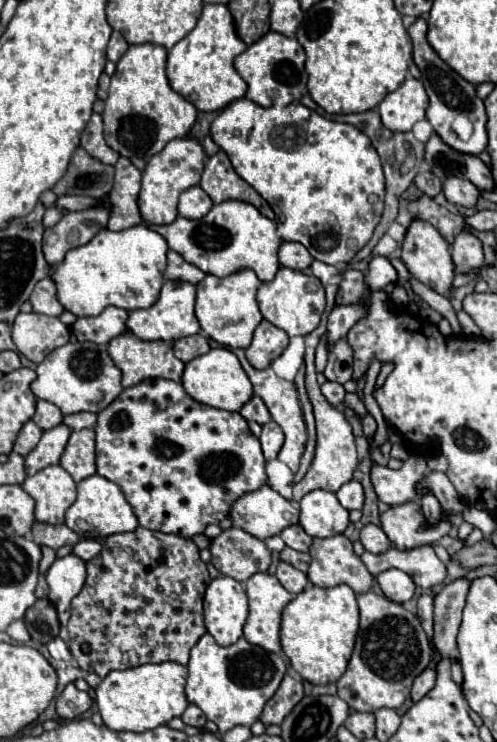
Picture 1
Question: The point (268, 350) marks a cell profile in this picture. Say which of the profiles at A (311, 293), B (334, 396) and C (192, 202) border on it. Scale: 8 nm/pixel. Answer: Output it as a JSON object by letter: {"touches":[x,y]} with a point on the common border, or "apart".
{"A":{"touches":[276,326]},"B":"apart","C":"apart"}

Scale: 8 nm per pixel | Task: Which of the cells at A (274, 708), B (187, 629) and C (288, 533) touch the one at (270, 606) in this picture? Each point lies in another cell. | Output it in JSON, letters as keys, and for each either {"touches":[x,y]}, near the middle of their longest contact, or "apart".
{"A":"apart","B":"apart","C":"apart"}

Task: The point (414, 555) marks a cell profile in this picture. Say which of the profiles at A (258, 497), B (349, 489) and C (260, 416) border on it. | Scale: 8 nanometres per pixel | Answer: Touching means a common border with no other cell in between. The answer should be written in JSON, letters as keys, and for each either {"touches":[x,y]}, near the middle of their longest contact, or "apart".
{"A":"apart","B":"apart","C":"apart"}

